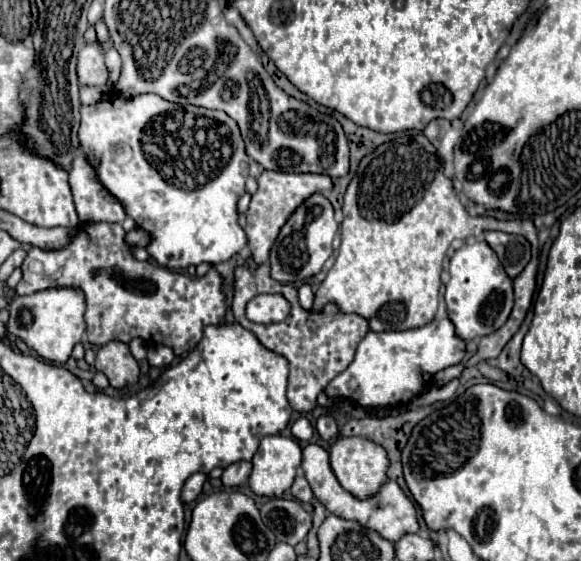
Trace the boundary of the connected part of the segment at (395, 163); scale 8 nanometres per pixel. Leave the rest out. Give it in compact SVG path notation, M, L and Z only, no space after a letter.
M423 133L387 141L361 159L345 191L341 247L333 267L315 291L313 309L319 311L325 303L335 303L343 313L363 315L373 331L423 327L437 313L441 263L451 241L465 235L477 237L491 229L525 235L533 247L533 257L521 275L515 277L515 307L509 319L493 335L481 337L469 365L495 359L521 327L535 293L539 265L537 229L531 219L499 221L489 215L471 217L455 193L453 181L443 175L443 165L433 143Z

